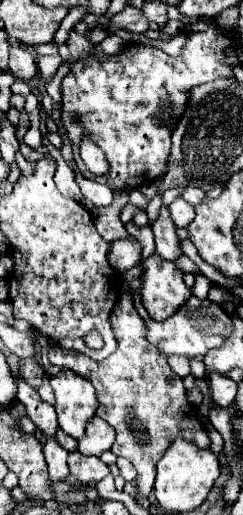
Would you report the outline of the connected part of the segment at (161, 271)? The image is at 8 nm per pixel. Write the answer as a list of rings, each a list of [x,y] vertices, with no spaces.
[[[151,253],[149,257],[145,257],[141,261],[141,269],[143,269],[143,275],[141,275],[141,299],[143,299],[143,305],[145,305],[151,319],[163,321],[163,319],[171,317],[191,297],[191,289],[183,281],[183,271],[177,269],[175,263],[165,261],[157,253]]]

